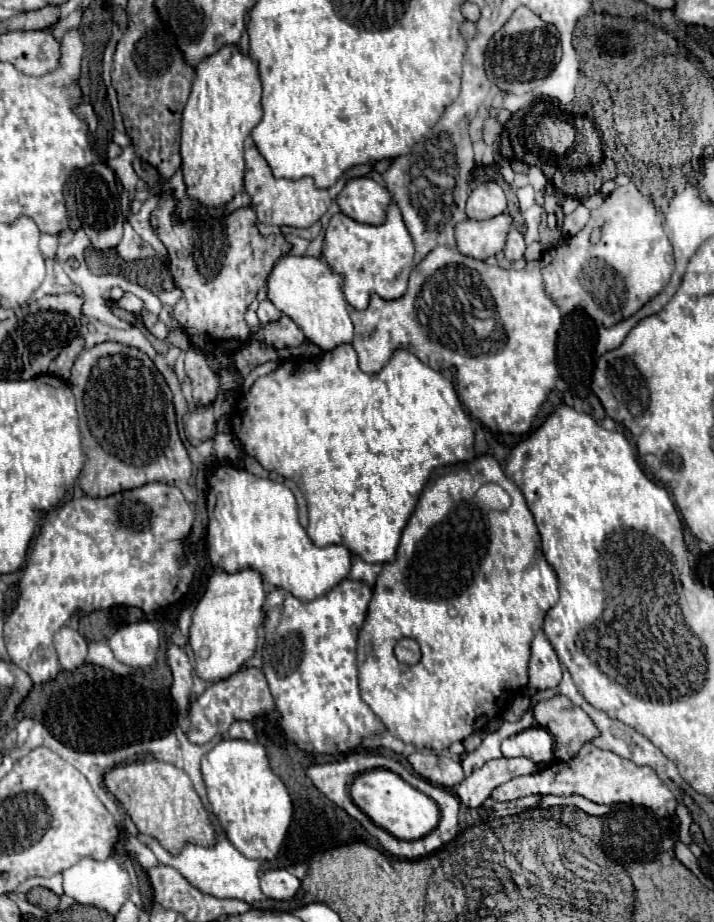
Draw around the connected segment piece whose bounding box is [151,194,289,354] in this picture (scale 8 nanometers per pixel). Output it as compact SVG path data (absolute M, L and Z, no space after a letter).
M169 194L161 196L159 208L151 216L151 224L157 228L161 242L169 250L169 270L175 280L175 286L183 290L183 298L175 304L173 316L179 326L189 336L191 344L209 354L227 354L239 350L249 340L249 326L245 322L245 310L251 300L257 296L257 290L265 284L265 276L271 272L273 264L289 250L283 234L271 234L263 238L257 230L257 216L251 208L241 208L223 218L209 220L189 220L177 222L173 216L175 200Z

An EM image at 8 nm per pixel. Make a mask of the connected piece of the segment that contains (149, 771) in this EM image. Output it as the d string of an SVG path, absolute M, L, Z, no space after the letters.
M147 760L117 766L105 774L105 786L123 804L141 834L153 836L171 854L179 854L185 844L215 846L215 830L209 814L191 786L189 776L173 764Z

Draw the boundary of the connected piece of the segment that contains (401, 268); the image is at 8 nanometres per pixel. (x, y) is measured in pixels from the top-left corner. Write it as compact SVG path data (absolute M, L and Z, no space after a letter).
M397 204L387 208L387 220L379 226L359 224L343 212L337 212L325 230L323 258L335 272L345 276L345 298L357 310L365 310L369 306L371 294L377 294L383 300L397 300L405 294L407 278L413 268L413 252L413 240L403 224Z

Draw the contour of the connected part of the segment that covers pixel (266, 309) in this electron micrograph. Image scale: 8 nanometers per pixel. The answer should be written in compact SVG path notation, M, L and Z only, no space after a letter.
M263 300L263 302L259 302L257 316L259 316L259 320L261 320L263 324L267 324L267 322L271 322L271 320L277 320L277 318L281 316L281 312L273 306L271 300Z

